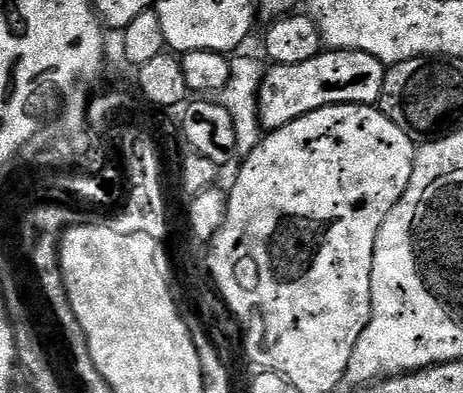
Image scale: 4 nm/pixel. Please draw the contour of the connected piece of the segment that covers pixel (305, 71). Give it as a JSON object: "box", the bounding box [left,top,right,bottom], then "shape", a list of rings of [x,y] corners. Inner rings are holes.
{"box":[257,50,386,131],"shape":[[[331,50],[316,54],[311,60],[303,60],[303,64],[270,65],[265,70],[265,78],[257,93],[257,116],[261,119],[262,131],[278,130],[291,120],[299,120],[299,116],[307,116],[307,112],[315,112],[328,106],[372,106],[380,103],[385,79],[386,64],[373,55],[358,50]]]}

